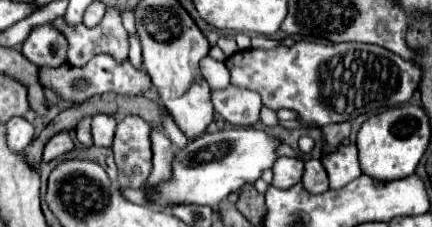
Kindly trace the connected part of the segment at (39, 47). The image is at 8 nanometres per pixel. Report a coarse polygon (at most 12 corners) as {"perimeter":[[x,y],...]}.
{"perimeter":[[50,24],[36,26],[22,54],[36,66],[60,66],[66,38]]}

